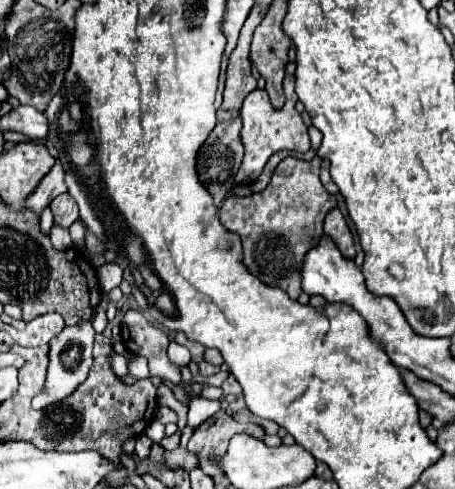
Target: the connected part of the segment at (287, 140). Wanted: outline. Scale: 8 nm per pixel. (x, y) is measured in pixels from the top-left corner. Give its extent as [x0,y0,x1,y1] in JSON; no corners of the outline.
[235,75,311,185]

